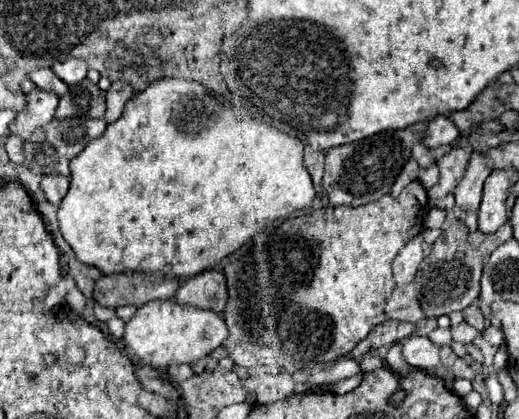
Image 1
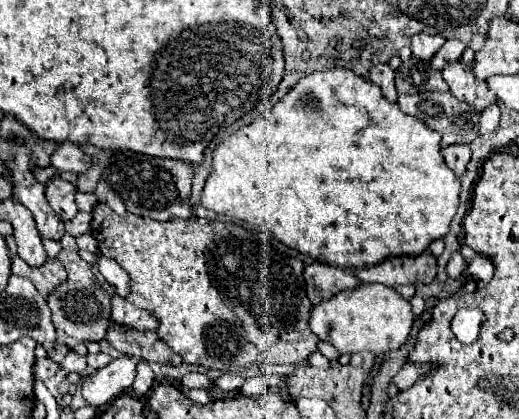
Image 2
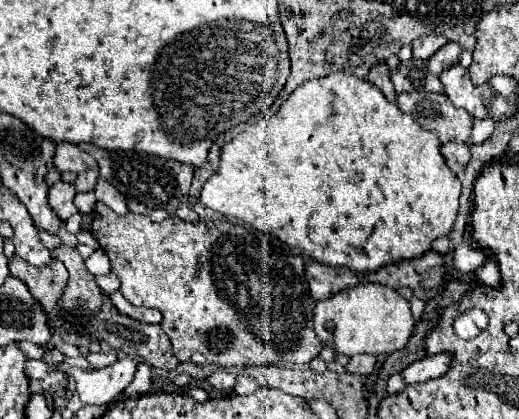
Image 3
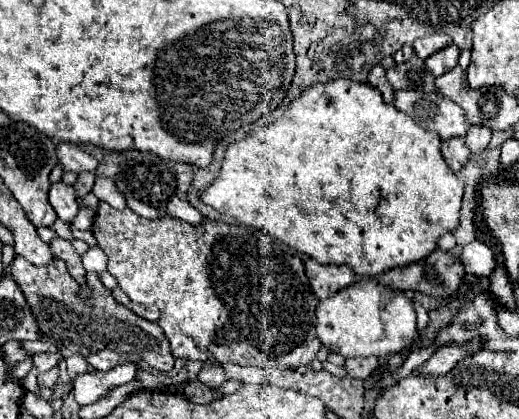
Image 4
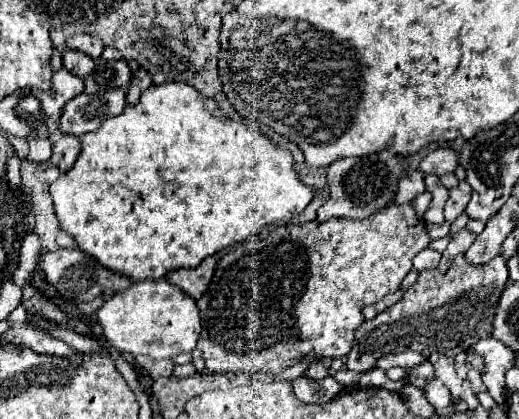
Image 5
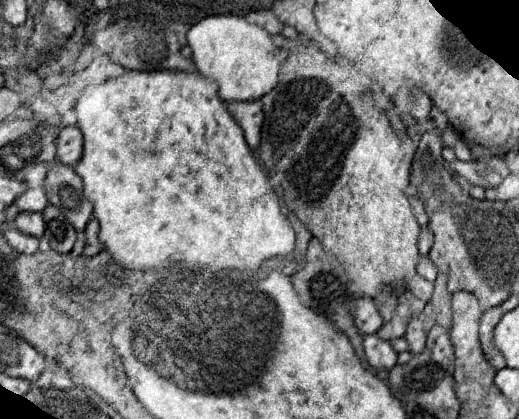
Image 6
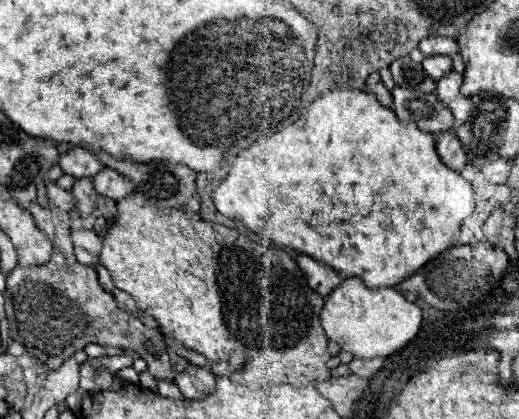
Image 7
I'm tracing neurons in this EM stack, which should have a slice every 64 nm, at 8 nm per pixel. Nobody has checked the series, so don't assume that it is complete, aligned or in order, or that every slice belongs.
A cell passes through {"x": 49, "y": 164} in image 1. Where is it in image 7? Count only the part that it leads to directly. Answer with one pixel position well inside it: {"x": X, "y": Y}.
{"x": 424, "y": 109}

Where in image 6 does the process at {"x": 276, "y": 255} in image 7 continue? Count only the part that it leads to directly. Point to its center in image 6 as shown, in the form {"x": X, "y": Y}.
{"x": 343, "y": 169}

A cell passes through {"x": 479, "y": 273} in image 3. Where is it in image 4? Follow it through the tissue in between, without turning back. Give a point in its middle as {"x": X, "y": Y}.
{"x": 502, "y": 288}

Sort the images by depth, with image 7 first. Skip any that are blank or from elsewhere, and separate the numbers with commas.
7, 6, 5, 4, 3, 2, 1

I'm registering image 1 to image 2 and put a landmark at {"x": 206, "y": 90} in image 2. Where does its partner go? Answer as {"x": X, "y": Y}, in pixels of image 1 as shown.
{"x": 294, "y": 83}

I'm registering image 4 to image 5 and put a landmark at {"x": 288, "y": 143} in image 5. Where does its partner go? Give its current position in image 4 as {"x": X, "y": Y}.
{"x": 230, "y": 143}

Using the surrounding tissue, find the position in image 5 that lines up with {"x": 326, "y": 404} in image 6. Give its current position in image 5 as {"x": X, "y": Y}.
{"x": 426, "y": 90}

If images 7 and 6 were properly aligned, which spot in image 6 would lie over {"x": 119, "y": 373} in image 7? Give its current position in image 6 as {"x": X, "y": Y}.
{"x": 469, "y": 158}

